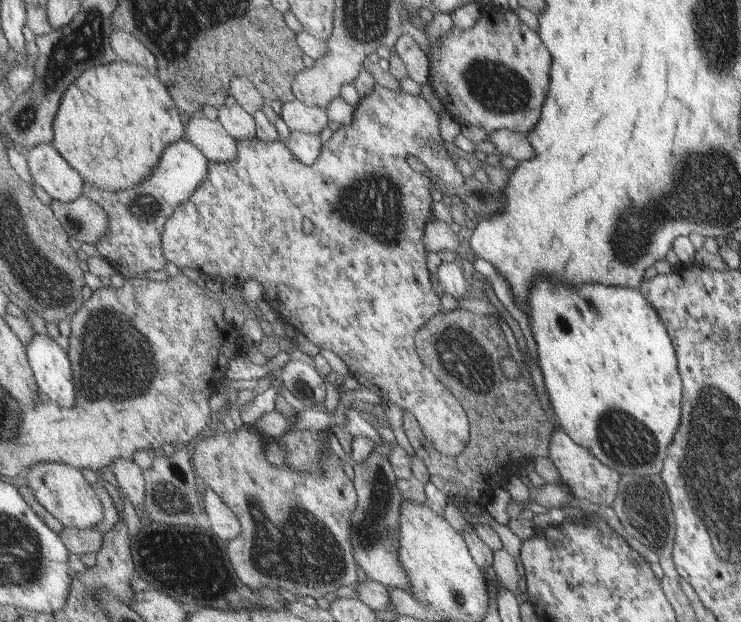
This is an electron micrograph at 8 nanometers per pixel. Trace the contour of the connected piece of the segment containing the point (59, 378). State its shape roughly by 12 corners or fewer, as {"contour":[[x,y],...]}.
{"contour":[[47,334],[25,343],[45,399],[76,406],[71,358]]}

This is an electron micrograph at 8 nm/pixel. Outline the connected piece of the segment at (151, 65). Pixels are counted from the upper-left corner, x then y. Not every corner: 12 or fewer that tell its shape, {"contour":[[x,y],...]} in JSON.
{"contour":[[115,29],[119,60],[156,74],[157,58],[127,30]]}

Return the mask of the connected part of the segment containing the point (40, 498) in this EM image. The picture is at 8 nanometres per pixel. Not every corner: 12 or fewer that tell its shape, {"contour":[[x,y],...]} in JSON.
{"contour":[[40,463],[26,475],[66,528],[93,529],[104,505],[81,470]]}

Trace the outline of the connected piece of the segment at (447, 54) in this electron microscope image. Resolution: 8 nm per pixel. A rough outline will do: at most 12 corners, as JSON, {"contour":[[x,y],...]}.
{"contour":[[506,8],[428,45],[460,125],[523,133],[549,54]]}

